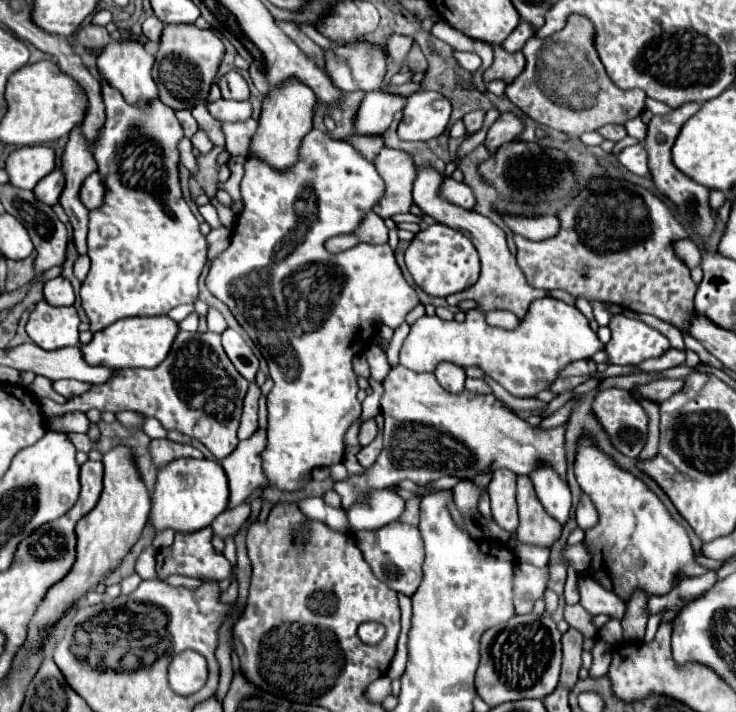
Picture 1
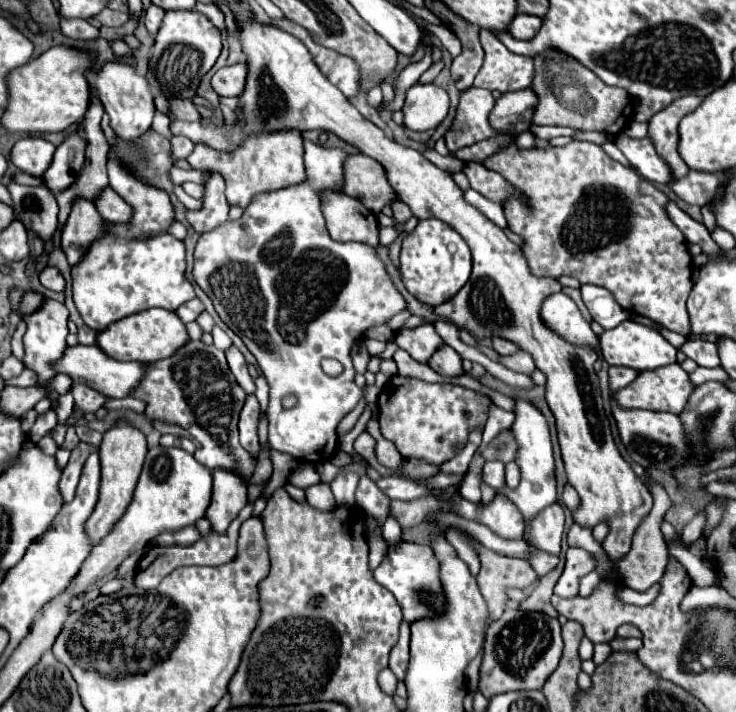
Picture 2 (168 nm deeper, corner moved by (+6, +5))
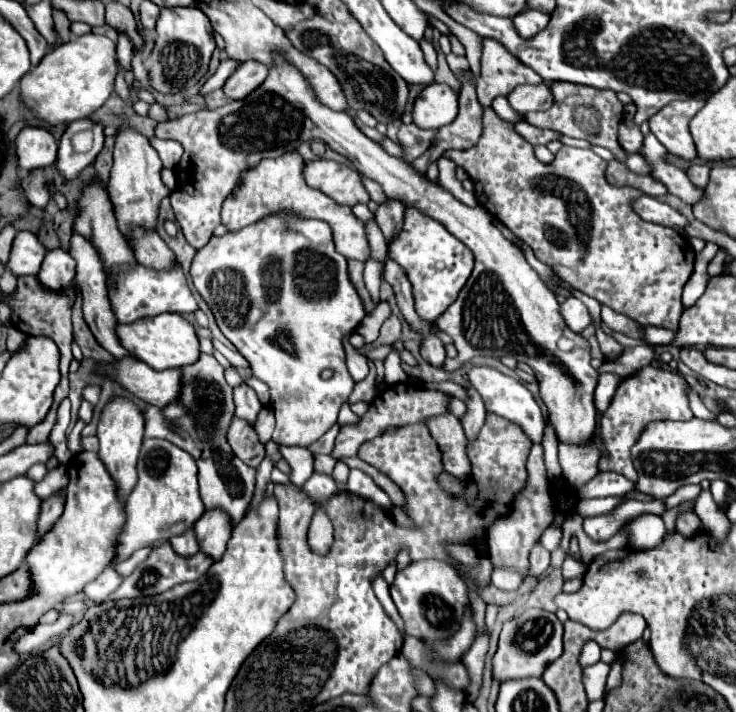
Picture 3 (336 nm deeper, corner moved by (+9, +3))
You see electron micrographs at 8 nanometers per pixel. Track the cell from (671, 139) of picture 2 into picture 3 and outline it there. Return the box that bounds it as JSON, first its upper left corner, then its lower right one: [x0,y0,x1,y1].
[650,100,704,160]

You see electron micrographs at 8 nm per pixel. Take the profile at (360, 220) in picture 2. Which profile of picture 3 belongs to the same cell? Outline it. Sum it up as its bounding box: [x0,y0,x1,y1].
[222,152,370,262]

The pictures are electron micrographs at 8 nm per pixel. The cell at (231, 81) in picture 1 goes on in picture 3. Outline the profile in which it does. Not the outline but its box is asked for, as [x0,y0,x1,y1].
[222,60,266,100]

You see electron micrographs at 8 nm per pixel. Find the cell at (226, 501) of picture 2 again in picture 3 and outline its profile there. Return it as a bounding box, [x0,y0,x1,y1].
[194,510,232,560]

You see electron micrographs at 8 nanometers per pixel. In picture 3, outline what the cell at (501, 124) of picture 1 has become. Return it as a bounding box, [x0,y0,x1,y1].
[508,82,552,114]

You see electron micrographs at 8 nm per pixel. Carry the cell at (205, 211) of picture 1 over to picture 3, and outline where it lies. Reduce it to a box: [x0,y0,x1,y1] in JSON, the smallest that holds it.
[108,122,172,232]

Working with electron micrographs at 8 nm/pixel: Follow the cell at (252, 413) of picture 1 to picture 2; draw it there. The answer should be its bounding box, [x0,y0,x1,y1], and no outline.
[239,394,259,456]

